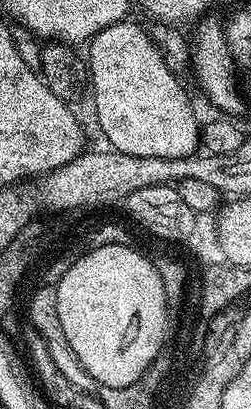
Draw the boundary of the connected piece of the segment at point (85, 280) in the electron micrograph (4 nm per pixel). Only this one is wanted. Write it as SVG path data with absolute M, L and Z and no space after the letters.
M126 245L100 246L99 249L84 253L64 274L56 296L56 310L60 314L60 326L64 326L64 338L68 338L68 346L72 346L76 358L80 358L80 366L84 366L84 370L88 370L88 374L92 374L92 378L96 378L96 382L100 382L105 388L123 388L128 386L129 381L135 381L137 373L142 373L143 367L150 361L151 354L161 341L160 330L164 328L164 318L167 315L164 282L157 273L154 260L142 251Z

